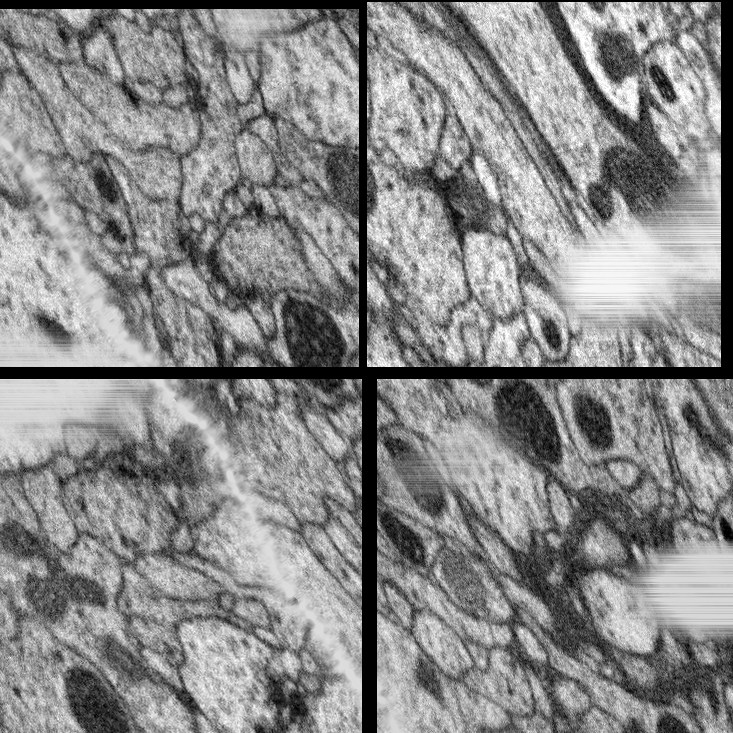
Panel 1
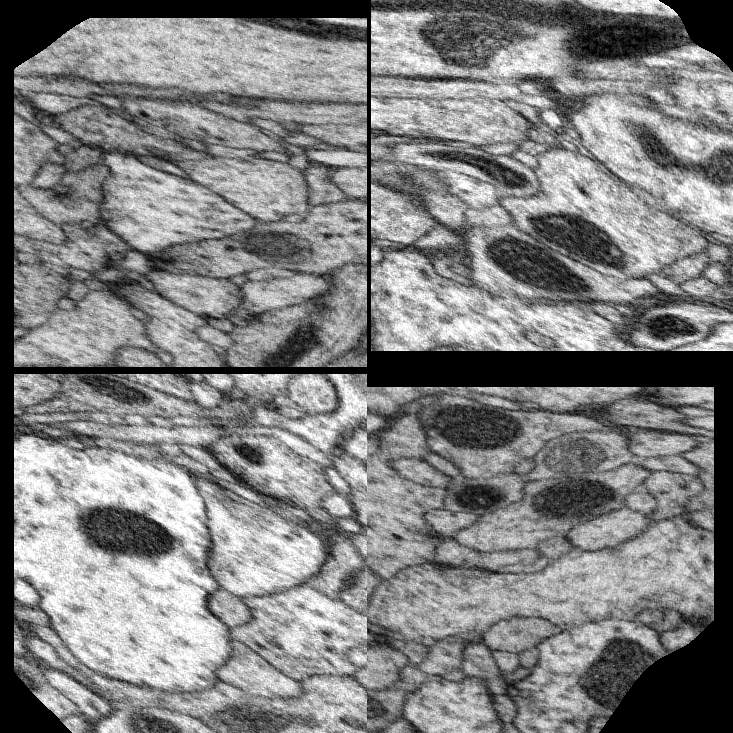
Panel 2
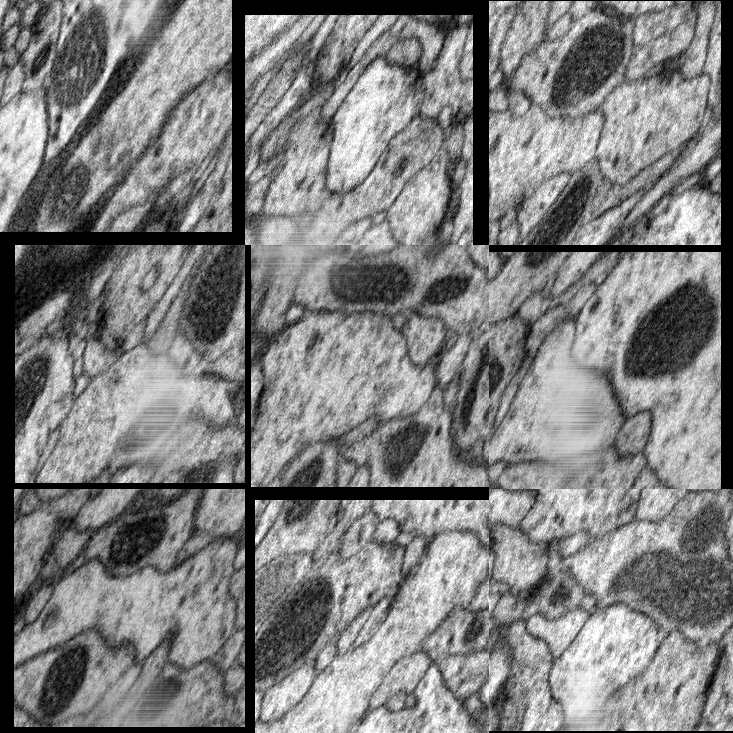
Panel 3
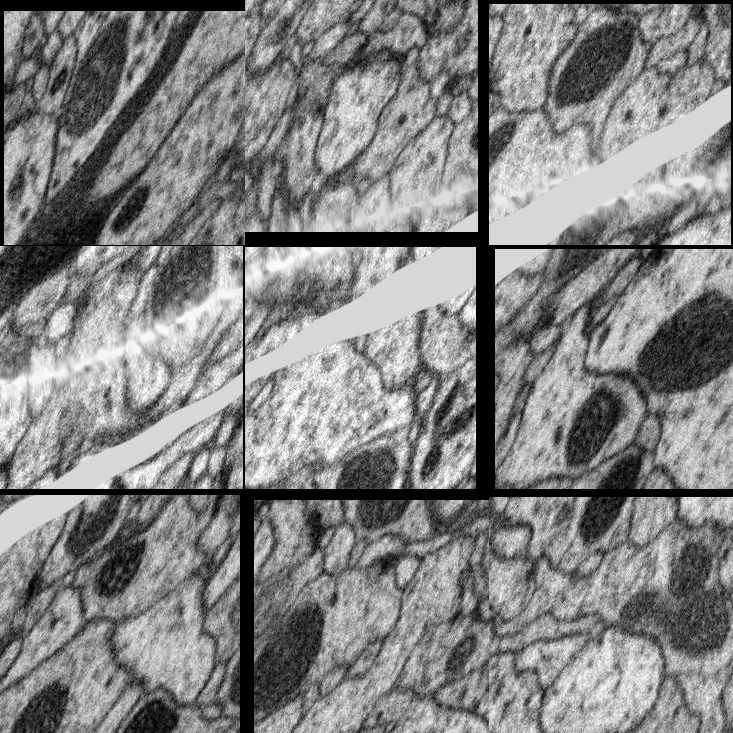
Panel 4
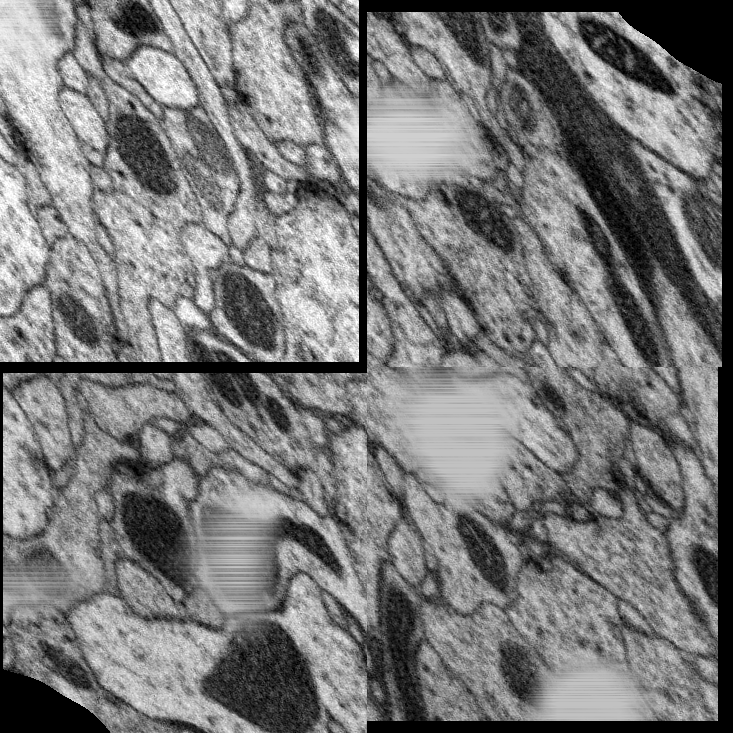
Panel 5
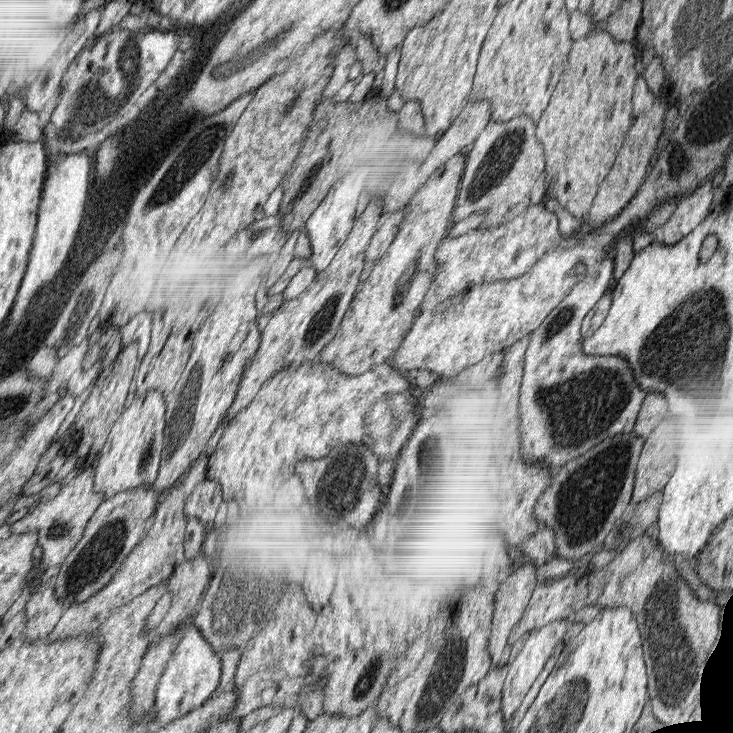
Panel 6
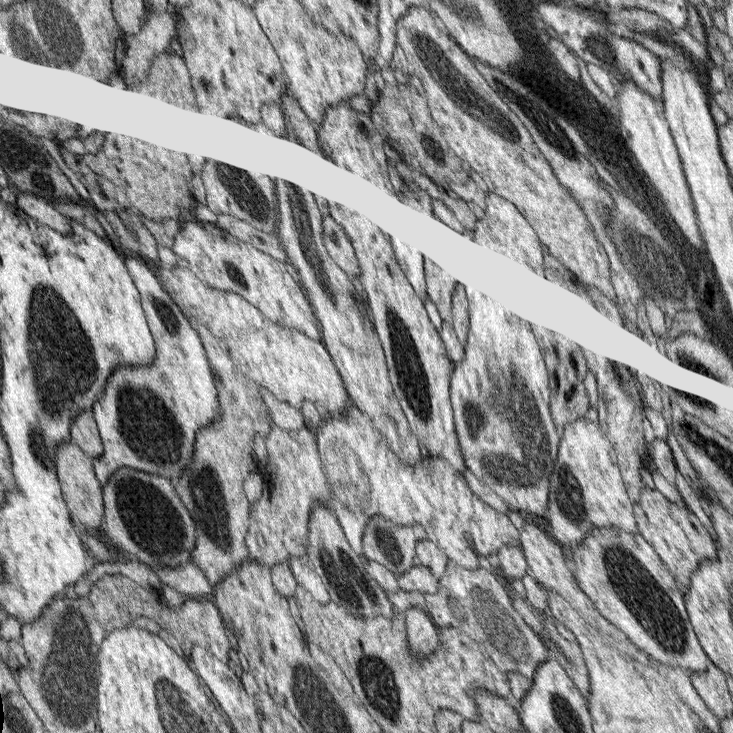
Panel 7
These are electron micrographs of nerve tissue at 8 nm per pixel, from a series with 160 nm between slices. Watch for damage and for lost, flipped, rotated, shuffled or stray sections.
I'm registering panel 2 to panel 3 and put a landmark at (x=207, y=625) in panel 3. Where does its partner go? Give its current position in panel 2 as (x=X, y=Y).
(x=658, y=437)

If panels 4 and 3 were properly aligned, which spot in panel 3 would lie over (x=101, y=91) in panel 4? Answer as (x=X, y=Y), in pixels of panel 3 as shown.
(x=82, y=75)

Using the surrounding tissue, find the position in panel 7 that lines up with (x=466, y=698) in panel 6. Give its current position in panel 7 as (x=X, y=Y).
(x=277, y=704)

